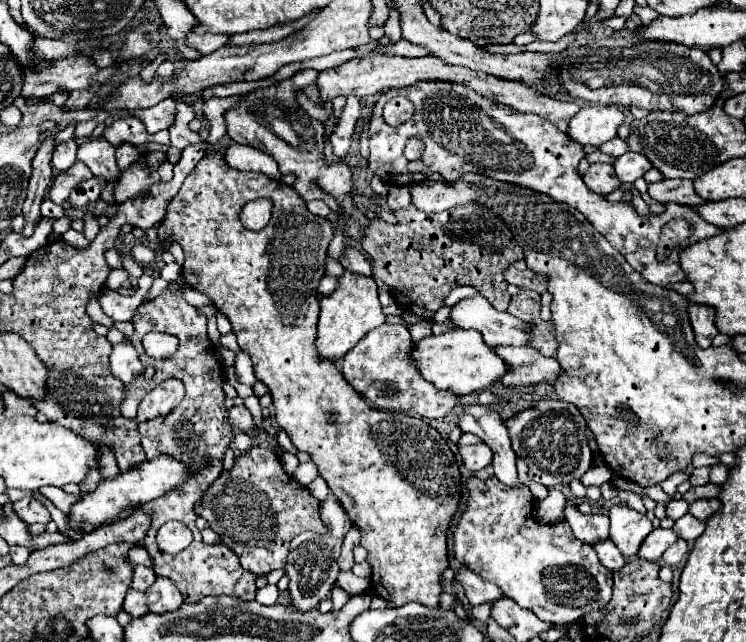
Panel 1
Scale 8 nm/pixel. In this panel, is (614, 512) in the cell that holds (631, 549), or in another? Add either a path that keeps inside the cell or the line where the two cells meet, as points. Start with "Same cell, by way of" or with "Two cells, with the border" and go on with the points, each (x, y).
Same cell, by way of (628, 550)

